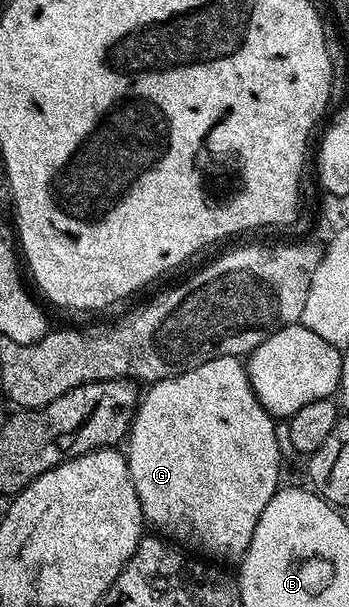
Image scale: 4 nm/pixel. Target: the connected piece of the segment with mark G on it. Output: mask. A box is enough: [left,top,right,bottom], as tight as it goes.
[126,356,282,562]

